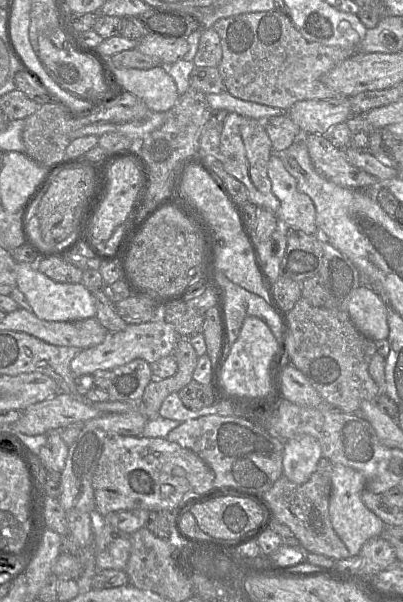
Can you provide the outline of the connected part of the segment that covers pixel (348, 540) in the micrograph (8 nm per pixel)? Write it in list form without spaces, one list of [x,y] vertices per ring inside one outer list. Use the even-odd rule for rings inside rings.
[[[342,464],[332,466],[329,516],[334,531],[351,556],[359,555],[362,546],[369,539],[382,536],[386,527],[383,521],[362,502],[361,494],[365,489],[365,483],[365,477],[359,471]]]

